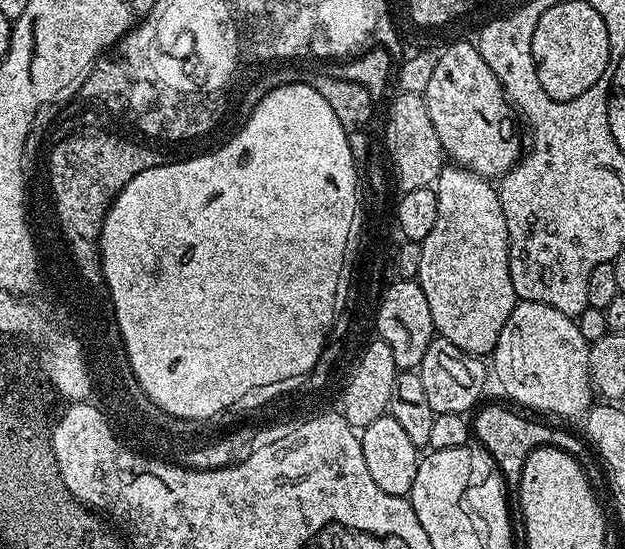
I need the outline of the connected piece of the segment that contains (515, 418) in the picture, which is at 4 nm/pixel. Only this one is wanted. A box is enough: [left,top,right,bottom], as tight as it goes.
[473,404,579,489]

